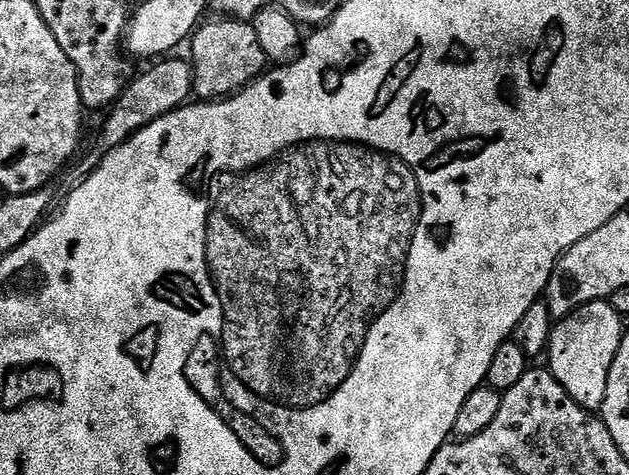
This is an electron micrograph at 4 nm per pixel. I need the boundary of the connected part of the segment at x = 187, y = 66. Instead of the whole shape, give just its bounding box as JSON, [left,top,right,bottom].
[61,57,195,193]

